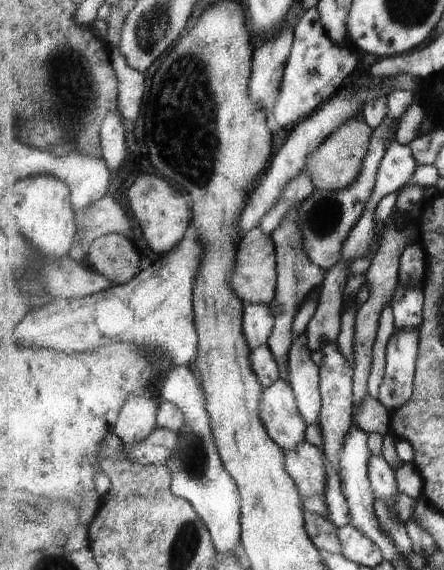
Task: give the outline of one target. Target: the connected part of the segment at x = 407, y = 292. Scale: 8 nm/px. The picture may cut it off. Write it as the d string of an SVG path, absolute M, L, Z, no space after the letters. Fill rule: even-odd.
M398 285L392 301L397 329L420 330L425 316L425 291L420 285Z

